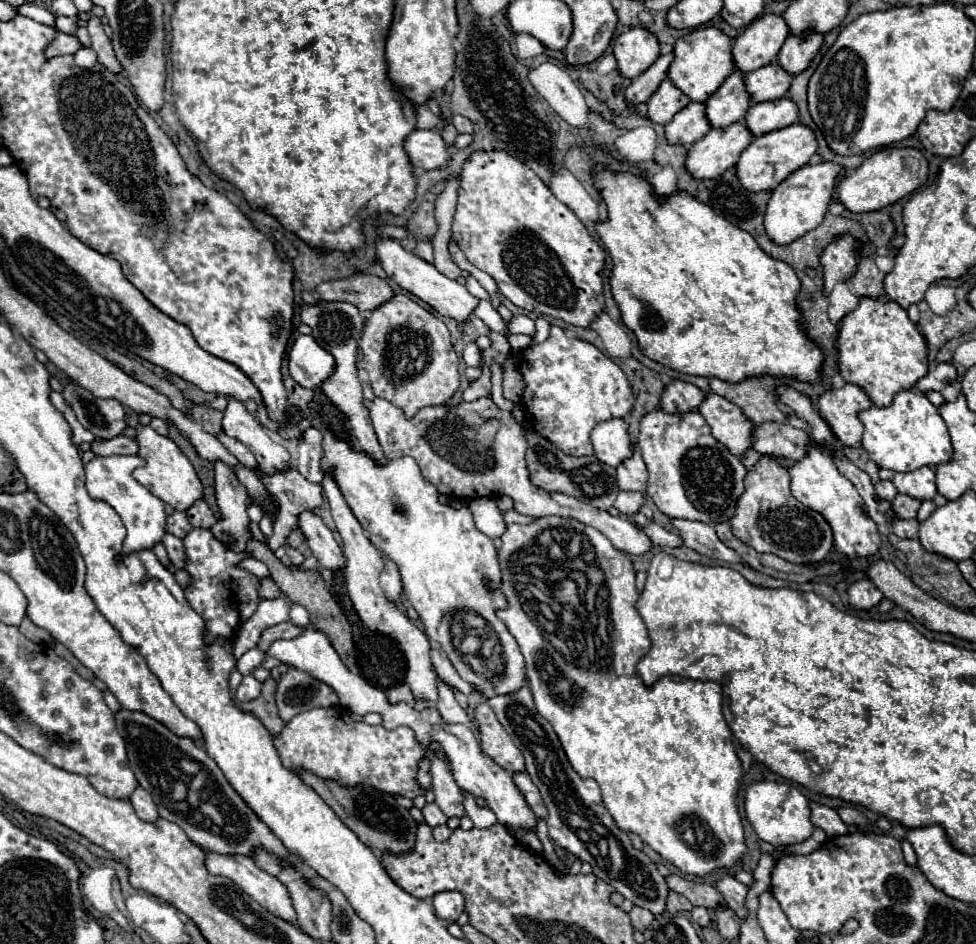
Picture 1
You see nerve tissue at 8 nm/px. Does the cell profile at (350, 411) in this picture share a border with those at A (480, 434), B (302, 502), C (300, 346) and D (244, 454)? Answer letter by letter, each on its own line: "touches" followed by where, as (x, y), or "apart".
A: touches (375, 433)
B: apart
C: touches (329, 354)
D: apart

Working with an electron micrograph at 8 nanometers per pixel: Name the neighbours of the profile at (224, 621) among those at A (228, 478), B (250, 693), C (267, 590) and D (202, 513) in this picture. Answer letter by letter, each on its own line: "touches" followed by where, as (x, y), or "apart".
A: touches (223, 543)
B: apart
C: touches (257, 587)
D: touches (200, 527)

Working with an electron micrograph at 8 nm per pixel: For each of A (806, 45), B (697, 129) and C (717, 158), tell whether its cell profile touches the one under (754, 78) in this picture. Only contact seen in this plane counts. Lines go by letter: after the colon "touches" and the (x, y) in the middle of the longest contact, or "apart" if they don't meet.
A: touches (783, 68)
B: apart
C: apart

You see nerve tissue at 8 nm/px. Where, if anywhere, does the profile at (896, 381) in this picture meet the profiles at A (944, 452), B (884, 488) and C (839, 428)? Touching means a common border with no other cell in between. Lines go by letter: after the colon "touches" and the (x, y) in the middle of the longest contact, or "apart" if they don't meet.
A: touches (893, 398)
B: apart
C: touches (863, 390)

